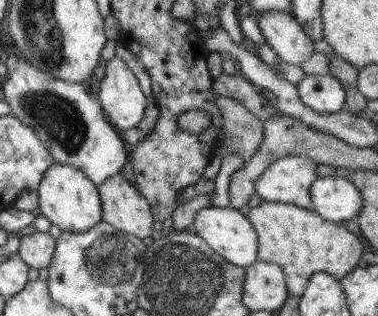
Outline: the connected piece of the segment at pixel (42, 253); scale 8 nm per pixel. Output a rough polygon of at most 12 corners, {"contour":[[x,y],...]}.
{"contour":[[56,233],[20,239],[18,255],[36,270],[49,268]]}

